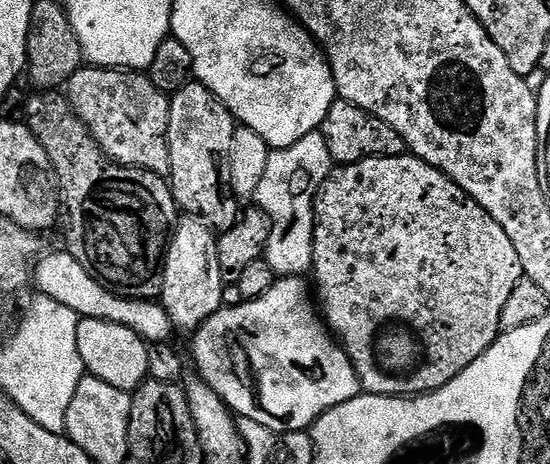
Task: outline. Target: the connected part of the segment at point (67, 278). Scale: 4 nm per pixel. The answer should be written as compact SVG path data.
M67 250L41 255L34 264L34 284L37 284L39 295L54 298L54 302L62 302L62 306L70 306L85 320L105 320L118 322L118 326L126 326L134 330L146 342L164 342L173 335L172 320L166 314L164 305L156 300L127 300L116 292L95 280Z

